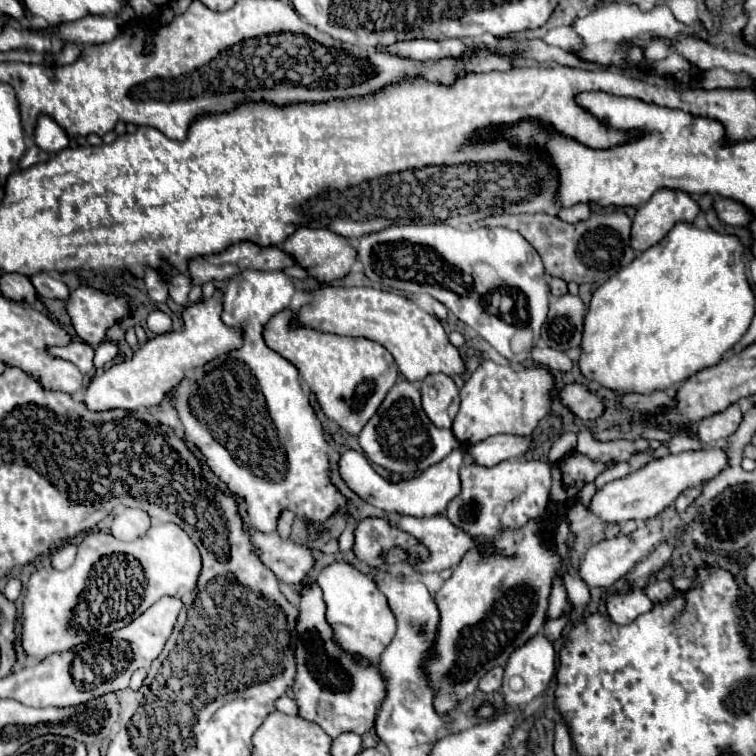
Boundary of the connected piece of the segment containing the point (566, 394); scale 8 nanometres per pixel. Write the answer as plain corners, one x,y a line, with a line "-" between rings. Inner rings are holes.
573,383
561,391
561,401
583,421
593,421
605,413
605,403
601,397
589,391
587,385

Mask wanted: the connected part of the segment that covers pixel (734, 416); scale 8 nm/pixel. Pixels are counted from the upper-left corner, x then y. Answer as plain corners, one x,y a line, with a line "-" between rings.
733,403
725,411
701,419
699,429
697,429
697,437
703,445
723,443
727,437
731,437
737,431
741,419
743,419
741,409
737,403

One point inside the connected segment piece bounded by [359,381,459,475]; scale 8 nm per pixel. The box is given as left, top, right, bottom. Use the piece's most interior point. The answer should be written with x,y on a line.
395,438

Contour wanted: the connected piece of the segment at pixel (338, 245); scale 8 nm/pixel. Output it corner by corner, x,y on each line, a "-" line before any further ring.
299,227
293,235
289,235
283,243
285,251
289,251
301,265
307,267
309,275
319,279
321,283
329,283
333,279
341,279
349,273
351,265
357,261
357,251
349,243
349,239
329,231
329,229
311,229
311,227

